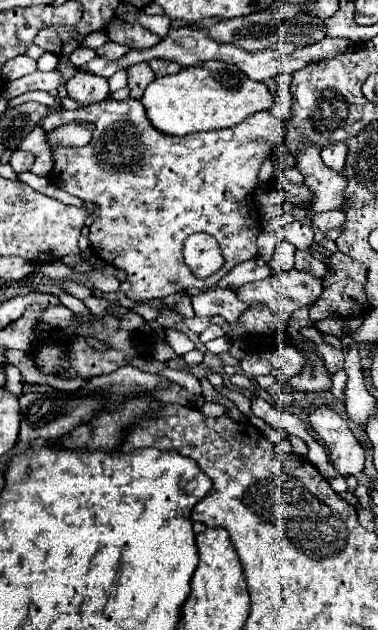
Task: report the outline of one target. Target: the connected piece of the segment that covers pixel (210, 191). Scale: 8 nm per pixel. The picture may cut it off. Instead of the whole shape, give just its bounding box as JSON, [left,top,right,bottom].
[43,99,279,301]

